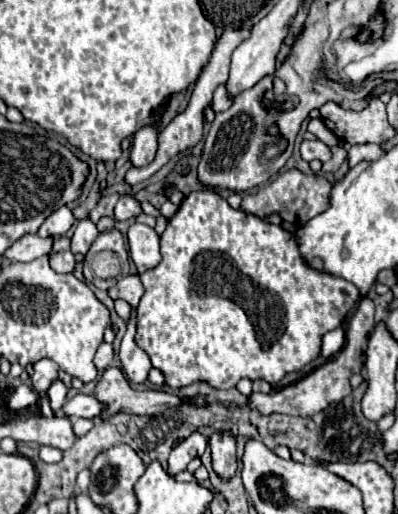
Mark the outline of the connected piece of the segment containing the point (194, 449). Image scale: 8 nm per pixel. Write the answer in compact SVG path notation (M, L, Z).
M198 432L190 434L188 438L184 438L178 446L174 446L174 450L170 452L170 460L168 460L168 474L174 476L180 470L184 470L188 466L188 462L196 456L202 456L206 450L206 438Z

